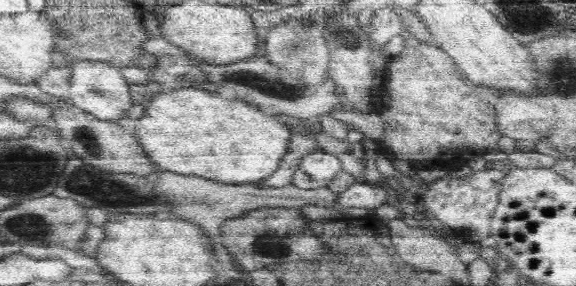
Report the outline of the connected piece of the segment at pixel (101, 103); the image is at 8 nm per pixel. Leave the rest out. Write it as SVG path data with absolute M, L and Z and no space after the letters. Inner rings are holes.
M74 61L67 65L71 67L69 99L74 105L100 120L129 126L125 114L136 100L120 68L106 62Z

